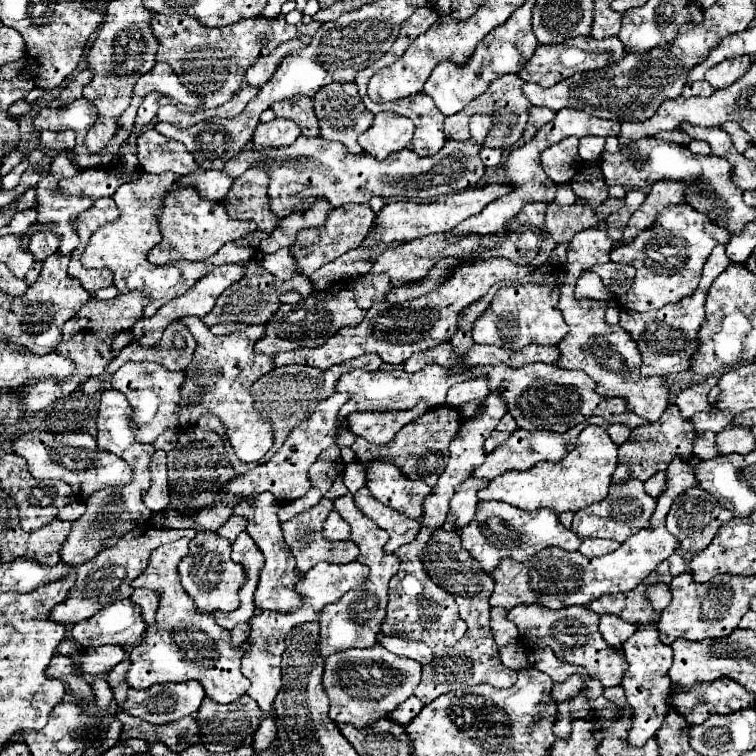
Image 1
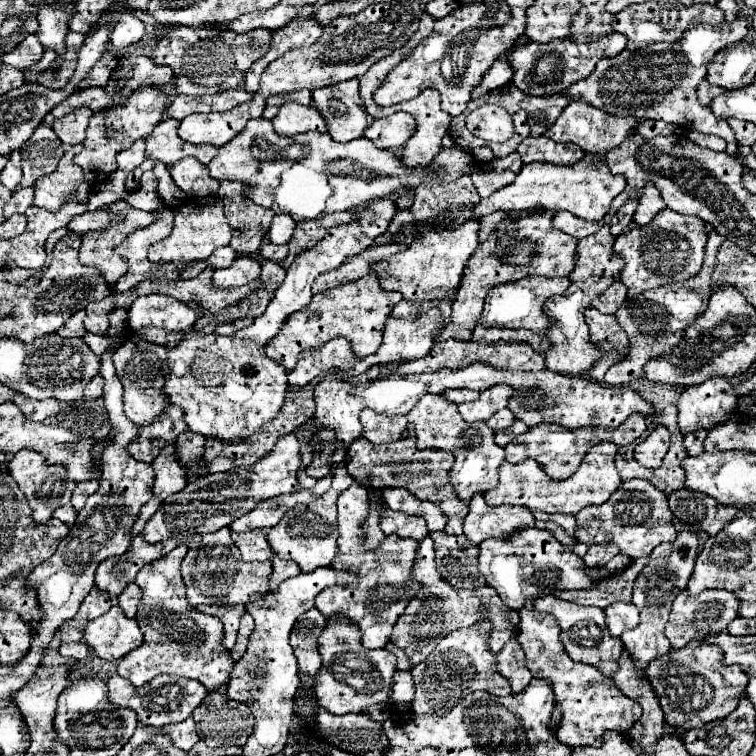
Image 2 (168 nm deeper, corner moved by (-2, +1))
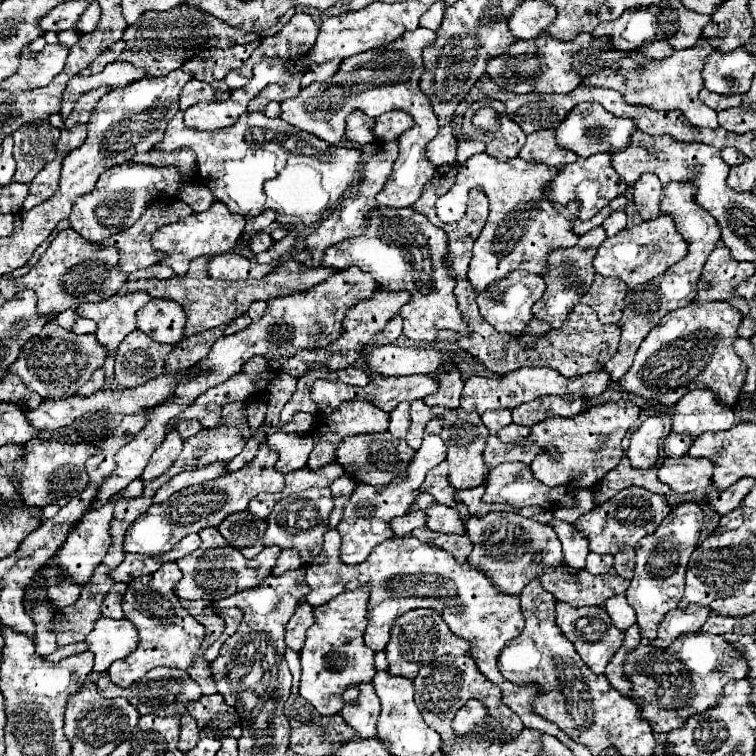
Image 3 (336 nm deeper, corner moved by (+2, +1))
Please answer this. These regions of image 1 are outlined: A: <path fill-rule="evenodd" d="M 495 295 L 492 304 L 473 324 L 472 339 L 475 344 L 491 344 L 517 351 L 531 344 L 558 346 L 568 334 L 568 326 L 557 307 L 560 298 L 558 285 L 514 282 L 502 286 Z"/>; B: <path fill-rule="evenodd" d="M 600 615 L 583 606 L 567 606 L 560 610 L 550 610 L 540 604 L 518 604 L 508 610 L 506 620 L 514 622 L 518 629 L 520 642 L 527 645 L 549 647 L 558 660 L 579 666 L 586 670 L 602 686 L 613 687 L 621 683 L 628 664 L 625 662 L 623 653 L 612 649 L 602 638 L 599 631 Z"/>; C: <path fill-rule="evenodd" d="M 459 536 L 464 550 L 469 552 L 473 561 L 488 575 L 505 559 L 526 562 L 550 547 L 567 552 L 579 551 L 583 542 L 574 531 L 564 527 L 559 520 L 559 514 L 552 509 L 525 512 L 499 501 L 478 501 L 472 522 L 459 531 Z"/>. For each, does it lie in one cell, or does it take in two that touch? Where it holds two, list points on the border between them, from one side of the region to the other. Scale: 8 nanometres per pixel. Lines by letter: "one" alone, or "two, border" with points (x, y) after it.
A: one
B: one
C: one

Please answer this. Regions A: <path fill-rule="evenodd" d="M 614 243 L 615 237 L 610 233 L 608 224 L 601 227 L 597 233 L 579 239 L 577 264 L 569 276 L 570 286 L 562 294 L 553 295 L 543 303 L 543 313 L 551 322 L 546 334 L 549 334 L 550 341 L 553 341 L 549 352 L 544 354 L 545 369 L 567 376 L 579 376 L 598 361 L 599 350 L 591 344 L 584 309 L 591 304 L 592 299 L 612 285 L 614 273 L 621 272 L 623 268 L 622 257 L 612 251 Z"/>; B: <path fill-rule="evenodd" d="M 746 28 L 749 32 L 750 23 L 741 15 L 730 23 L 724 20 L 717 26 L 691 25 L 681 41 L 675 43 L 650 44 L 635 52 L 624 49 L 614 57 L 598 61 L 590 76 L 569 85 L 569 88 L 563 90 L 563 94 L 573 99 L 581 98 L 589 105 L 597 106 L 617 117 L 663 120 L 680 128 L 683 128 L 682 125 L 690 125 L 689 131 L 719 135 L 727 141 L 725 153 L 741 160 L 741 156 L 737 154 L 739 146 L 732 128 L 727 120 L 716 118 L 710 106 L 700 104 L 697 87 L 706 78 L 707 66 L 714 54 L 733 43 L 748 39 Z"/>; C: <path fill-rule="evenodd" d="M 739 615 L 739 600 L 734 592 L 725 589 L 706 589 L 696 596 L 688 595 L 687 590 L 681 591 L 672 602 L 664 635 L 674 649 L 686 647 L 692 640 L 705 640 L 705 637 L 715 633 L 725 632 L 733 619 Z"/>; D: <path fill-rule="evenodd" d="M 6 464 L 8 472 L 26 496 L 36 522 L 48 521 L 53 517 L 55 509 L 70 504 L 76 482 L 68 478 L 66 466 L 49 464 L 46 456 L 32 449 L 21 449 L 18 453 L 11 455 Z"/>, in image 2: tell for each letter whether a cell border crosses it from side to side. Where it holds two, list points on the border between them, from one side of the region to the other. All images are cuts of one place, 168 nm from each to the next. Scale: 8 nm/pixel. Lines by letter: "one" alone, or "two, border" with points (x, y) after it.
A: one
B: one
C: one
D: one

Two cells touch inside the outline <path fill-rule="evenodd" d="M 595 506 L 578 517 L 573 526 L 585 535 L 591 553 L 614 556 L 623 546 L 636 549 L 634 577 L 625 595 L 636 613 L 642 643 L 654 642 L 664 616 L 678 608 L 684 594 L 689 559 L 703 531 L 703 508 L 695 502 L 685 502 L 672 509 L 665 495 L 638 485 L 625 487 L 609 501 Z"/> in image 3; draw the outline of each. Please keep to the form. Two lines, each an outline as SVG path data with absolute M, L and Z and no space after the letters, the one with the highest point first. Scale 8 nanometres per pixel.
M638 485L625 487L609 501L595 506L582 517L578 517L573 526L585 535L591 553L612 556L619 553L623 546L636 549L641 539L654 533L662 520L673 511L665 495L656 495Z
M685 502L674 508L654 533L643 537L638 543L635 550L634 577L625 595L636 613L636 624L641 629L642 643L654 642L666 613L678 608L685 590L689 559L697 548L703 526L702 506L695 502Z

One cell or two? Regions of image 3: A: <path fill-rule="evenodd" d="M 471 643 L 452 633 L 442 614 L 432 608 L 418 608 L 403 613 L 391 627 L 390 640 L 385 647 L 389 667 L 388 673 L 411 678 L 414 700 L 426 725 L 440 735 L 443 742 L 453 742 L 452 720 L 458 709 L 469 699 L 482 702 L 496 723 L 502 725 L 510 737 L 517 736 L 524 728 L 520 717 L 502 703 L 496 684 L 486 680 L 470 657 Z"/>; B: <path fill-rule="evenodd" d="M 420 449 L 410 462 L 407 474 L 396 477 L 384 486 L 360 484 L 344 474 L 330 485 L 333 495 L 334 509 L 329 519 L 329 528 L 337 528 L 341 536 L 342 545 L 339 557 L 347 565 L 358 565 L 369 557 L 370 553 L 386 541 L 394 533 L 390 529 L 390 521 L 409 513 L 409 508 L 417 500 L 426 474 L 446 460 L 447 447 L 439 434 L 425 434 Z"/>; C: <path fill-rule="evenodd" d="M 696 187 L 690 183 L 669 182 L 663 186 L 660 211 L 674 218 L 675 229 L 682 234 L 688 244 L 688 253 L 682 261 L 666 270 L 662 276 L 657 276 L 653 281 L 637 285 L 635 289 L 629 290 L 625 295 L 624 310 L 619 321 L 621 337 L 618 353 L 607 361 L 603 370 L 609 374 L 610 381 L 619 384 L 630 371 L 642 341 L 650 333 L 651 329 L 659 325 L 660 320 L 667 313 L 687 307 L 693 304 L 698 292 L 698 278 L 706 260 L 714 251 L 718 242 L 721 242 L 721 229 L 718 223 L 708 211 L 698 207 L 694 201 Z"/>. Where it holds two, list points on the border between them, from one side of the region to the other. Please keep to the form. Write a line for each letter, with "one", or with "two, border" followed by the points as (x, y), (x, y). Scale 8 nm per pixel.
A: two, border (468, 654), (441, 654), (431, 662), (424, 663), (412, 679)
B: two, border (357, 484), (343, 506), (342, 515), (337, 522), (337, 527)
C: one

